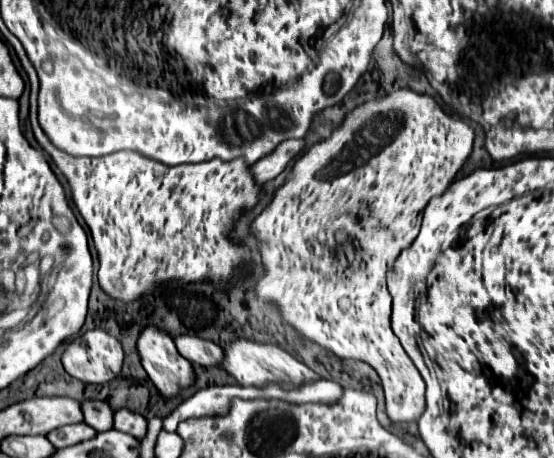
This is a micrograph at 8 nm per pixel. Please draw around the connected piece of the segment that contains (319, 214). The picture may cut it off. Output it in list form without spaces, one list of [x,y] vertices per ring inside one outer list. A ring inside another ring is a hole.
[[[398,89],[396,93],[356,107],[328,141],[318,142],[303,153],[295,161],[290,179],[276,191],[272,203],[252,221],[266,267],[264,277],[256,285],[256,293],[264,301],[282,305],[282,319],[294,325],[306,339],[316,341],[338,357],[372,365],[382,379],[388,417],[394,423],[418,421],[426,405],[424,379],[390,329],[392,297],[388,297],[386,289],[386,271],[390,271],[398,253],[416,239],[424,205],[448,189],[470,157],[472,141],[474,129],[460,119],[448,117],[432,97]],[[340,230],[347,236],[341,243]],[[349,241],[352,249],[347,246]]]

